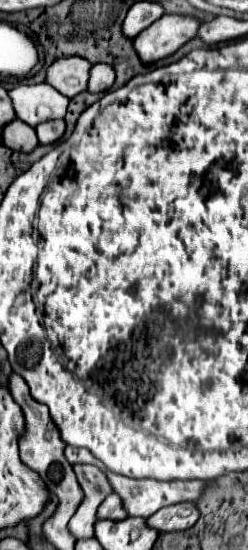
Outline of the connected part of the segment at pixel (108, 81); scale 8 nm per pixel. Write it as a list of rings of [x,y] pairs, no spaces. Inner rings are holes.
[[[93,64],[89,72],[87,92],[107,92],[115,82],[115,72],[109,64]]]

